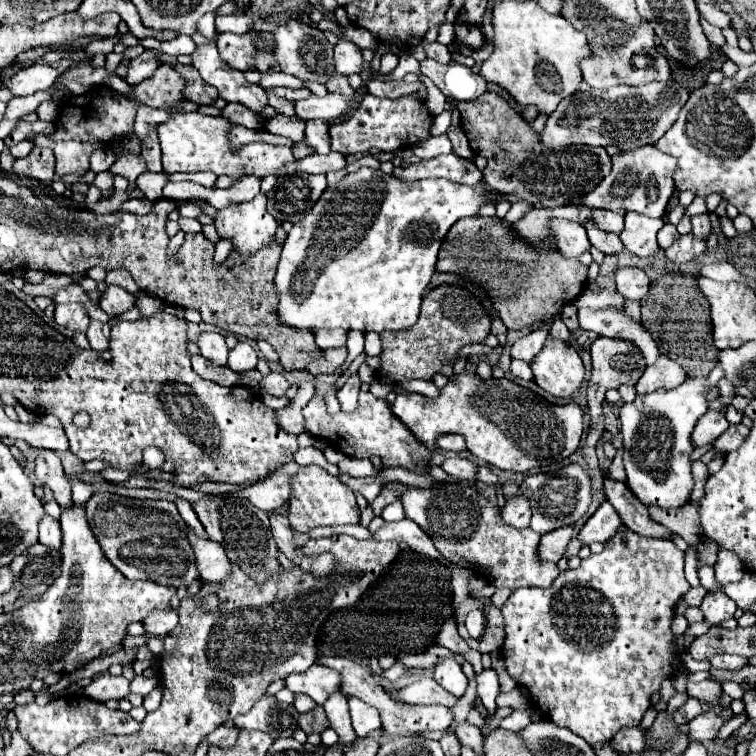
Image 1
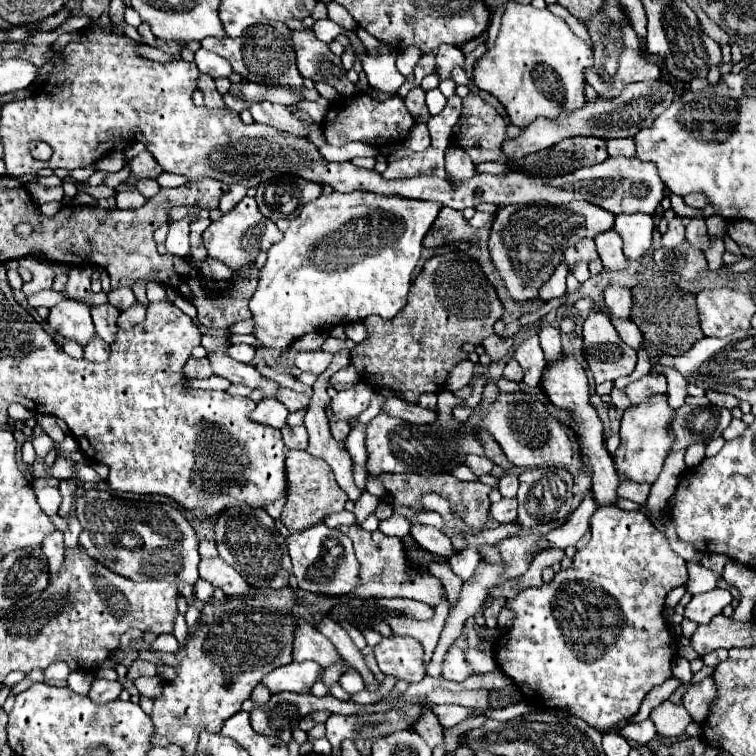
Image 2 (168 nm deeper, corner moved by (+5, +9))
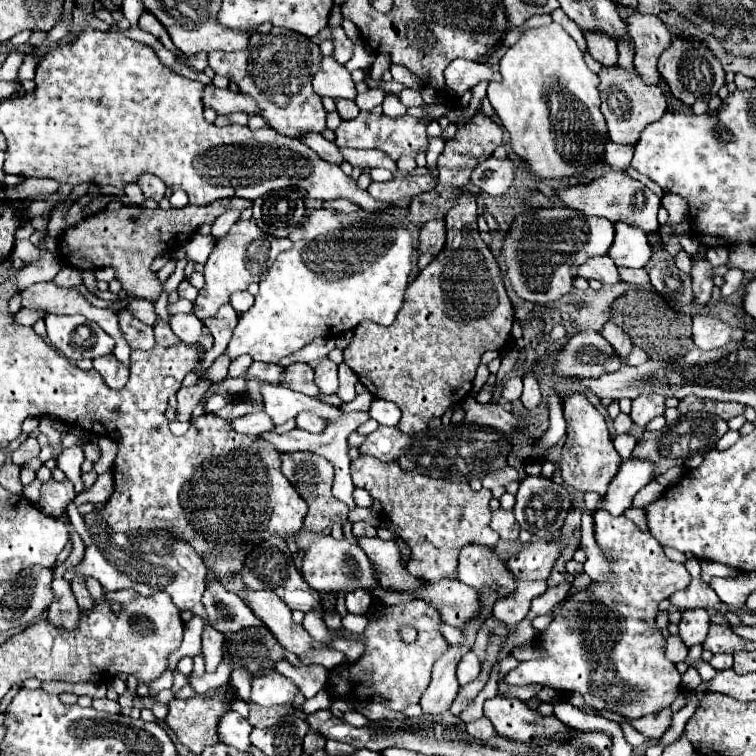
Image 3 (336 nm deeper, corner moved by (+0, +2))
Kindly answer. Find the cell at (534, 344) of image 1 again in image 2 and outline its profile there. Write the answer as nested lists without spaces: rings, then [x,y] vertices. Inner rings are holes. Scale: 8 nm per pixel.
[[[533,333],[527,339],[523,339],[517,347],[515,347],[515,355],[513,355],[519,365],[525,369],[525,377],[523,383],[527,383],[529,387],[537,387],[541,381],[541,369],[545,367],[545,355],[541,351],[539,345],[539,337]]]

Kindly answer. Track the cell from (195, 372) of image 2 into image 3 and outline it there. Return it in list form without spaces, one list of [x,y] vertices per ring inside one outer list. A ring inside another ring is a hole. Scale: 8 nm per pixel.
[[[200,382],[196,386],[190,386],[190,388],[180,388],[178,390],[178,406],[176,406],[176,418],[180,422],[188,422],[192,418],[192,412],[194,408],[198,406],[198,402],[202,400],[206,388],[210,386],[210,382]]]

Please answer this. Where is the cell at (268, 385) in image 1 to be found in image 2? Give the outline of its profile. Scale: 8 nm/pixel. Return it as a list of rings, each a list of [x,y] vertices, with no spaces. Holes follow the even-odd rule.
[[[279,385],[277,399],[281,403],[285,403],[289,411],[299,411],[299,409],[303,409],[303,407],[309,405],[309,395],[299,393],[299,391],[293,391],[293,389],[287,389],[287,387],[281,387],[281,385]]]

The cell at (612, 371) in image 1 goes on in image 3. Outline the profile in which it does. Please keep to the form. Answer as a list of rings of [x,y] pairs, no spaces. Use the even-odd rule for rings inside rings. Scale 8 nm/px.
[[[578,332],[562,346],[556,354],[554,374],[556,376],[578,376],[598,378],[606,372],[618,370],[622,360],[614,348],[598,332]]]

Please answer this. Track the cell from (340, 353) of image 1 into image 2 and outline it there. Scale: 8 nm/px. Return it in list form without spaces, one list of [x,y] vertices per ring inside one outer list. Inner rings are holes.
[[[309,351],[309,353],[297,353],[295,355],[295,367],[299,367],[301,371],[309,371],[309,373],[315,373],[319,375],[321,371],[325,371],[331,363],[333,355],[327,353],[327,351]]]

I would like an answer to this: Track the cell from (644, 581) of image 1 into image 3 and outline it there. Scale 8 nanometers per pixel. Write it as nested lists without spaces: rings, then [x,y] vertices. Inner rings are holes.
[[[598,510],[594,514],[594,532],[602,552],[606,556],[608,552],[616,554],[616,558],[608,556],[612,570],[616,572],[616,580],[612,584],[592,582],[586,590],[568,596],[560,606],[556,606],[556,610],[552,612],[552,624],[544,632],[540,632],[540,648],[546,656],[540,660],[520,662],[516,670],[504,676],[504,682],[508,686],[540,684],[564,694],[580,692],[588,706],[604,708],[624,718],[640,718],[646,714],[660,712],[664,708],[670,708],[670,704],[676,700],[682,688],[676,664],[672,664],[664,656],[666,640],[662,638],[656,626],[658,602],[670,598],[676,590],[684,590],[690,584],[690,574],[684,564],[666,558],[658,540],[650,532],[640,530],[626,516],[612,516],[604,510]]]

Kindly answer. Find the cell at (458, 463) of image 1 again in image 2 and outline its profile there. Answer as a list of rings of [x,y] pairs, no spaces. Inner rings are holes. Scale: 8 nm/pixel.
[[[469,455],[465,457],[465,465],[479,477],[479,475],[487,475],[493,467],[493,463],[487,459],[487,457],[481,457],[481,455]]]

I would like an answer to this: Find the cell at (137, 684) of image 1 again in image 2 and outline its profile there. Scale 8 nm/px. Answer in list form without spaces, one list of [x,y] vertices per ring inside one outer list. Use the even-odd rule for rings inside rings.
[[[139,677],[139,679],[133,681],[133,685],[139,689],[141,695],[155,699],[155,697],[161,695],[163,681],[161,681],[161,677]]]

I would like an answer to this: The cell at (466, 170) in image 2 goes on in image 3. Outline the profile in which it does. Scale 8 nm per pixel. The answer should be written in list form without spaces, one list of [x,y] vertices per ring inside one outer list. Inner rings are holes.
[[[470,192],[458,196],[456,206],[446,214],[446,246],[444,250],[416,276],[406,288],[406,298],[398,318],[390,326],[364,321],[354,330],[350,346],[344,350],[344,364],[348,364],[372,396],[396,402],[402,410],[398,430],[414,434],[428,426],[432,418],[442,416],[448,408],[460,404],[472,390],[476,368],[486,350],[502,350],[510,338],[514,322],[512,302],[506,294],[504,280],[496,258],[484,244],[476,224],[476,200]]]

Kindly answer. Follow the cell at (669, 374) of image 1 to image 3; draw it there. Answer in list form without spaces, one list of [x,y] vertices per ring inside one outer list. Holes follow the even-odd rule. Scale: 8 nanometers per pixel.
[[[642,394],[632,402],[630,418],[638,426],[646,426],[652,418],[664,414],[664,396],[662,394]]]

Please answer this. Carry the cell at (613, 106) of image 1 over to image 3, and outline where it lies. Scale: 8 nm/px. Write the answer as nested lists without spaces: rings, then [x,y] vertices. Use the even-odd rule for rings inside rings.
[[[488,158],[486,162],[478,164],[472,174],[470,174],[470,182],[480,188],[482,192],[488,192],[490,196],[500,196],[504,194],[514,178],[514,162],[504,158],[504,160],[496,160],[496,158]]]

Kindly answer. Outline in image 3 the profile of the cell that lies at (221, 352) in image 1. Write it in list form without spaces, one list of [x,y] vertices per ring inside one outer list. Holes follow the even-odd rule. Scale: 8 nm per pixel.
[[[264,384],[262,386],[262,398],[266,404],[266,414],[272,418],[272,422],[284,424],[286,420],[296,418],[300,412],[312,412],[326,422],[334,422],[342,416],[342,410],[338,406],[330,406],[318,398],[310,398],[302,392],[288,390],[284,386]]]

